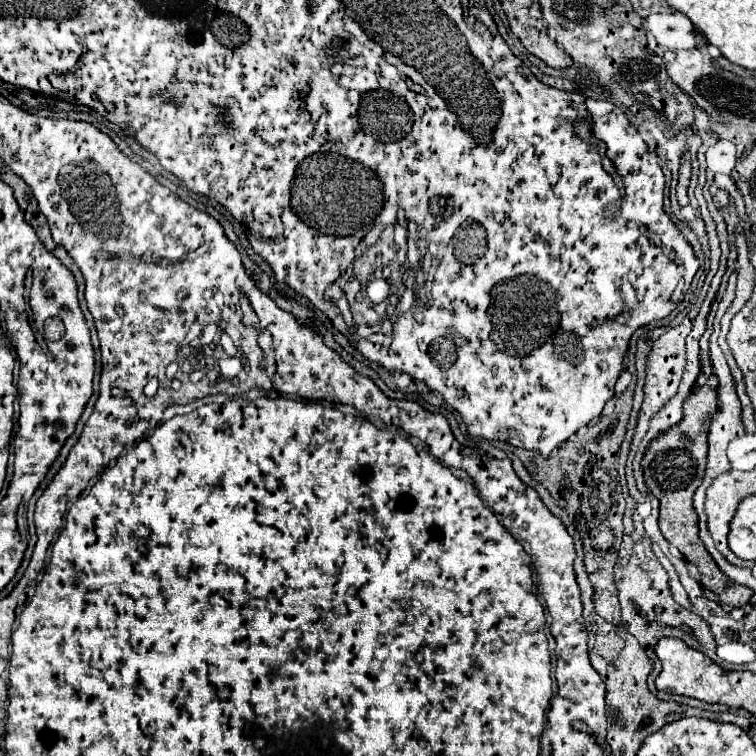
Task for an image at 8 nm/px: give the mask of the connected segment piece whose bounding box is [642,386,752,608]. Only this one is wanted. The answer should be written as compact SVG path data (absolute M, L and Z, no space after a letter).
M700 386L696 388L684 402L684 418L680 424L670 428L666 434L658 436L650 448L644 454L642 460L642 470L644 470L644 480L650 492L660 500L660 518L658 526L662 536L682 552L682 556L696 564L700 574L702 574L702 584L718 594L720 604L726 608L738 608L748 604L752 590L746 586L740 586L732 582L714 562L714 558L708 554L704 548L700 536L698 536L698 514L692 506L692 496L696 488L702 482L704 468L706 468L706 456L708 456L708 430L710 430L710 420L718 410L718 392L710 386Z

